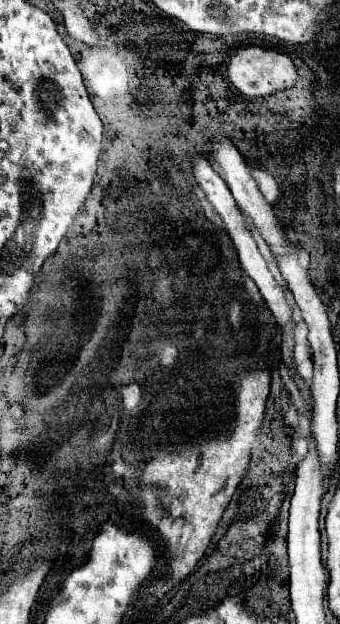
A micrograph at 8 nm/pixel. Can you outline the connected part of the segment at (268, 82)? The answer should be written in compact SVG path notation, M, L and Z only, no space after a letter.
M244 47L230 57L228 79L240 93L248 97L266 97L294 87L296 67L286 53L276 53L272 49L262 49L262 47Z

